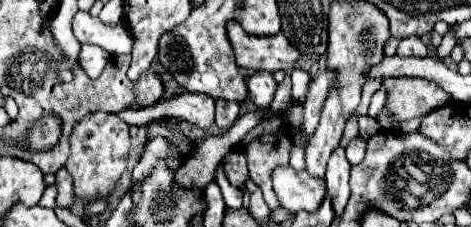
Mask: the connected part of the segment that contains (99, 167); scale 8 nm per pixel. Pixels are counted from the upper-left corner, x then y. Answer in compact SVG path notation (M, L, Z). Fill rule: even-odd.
M93 113L79 121L71 133L71 155L65 163L75 183L75 195L83 201L89 197L105 197L127 169L129 159L129 125L113 113Z

